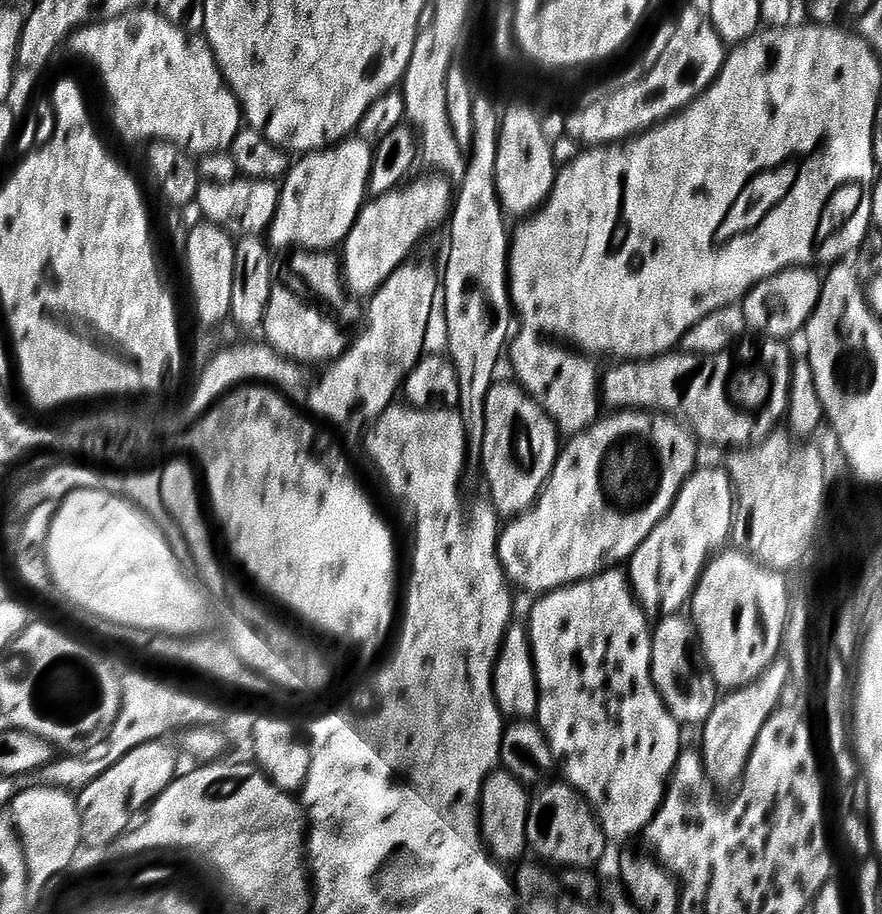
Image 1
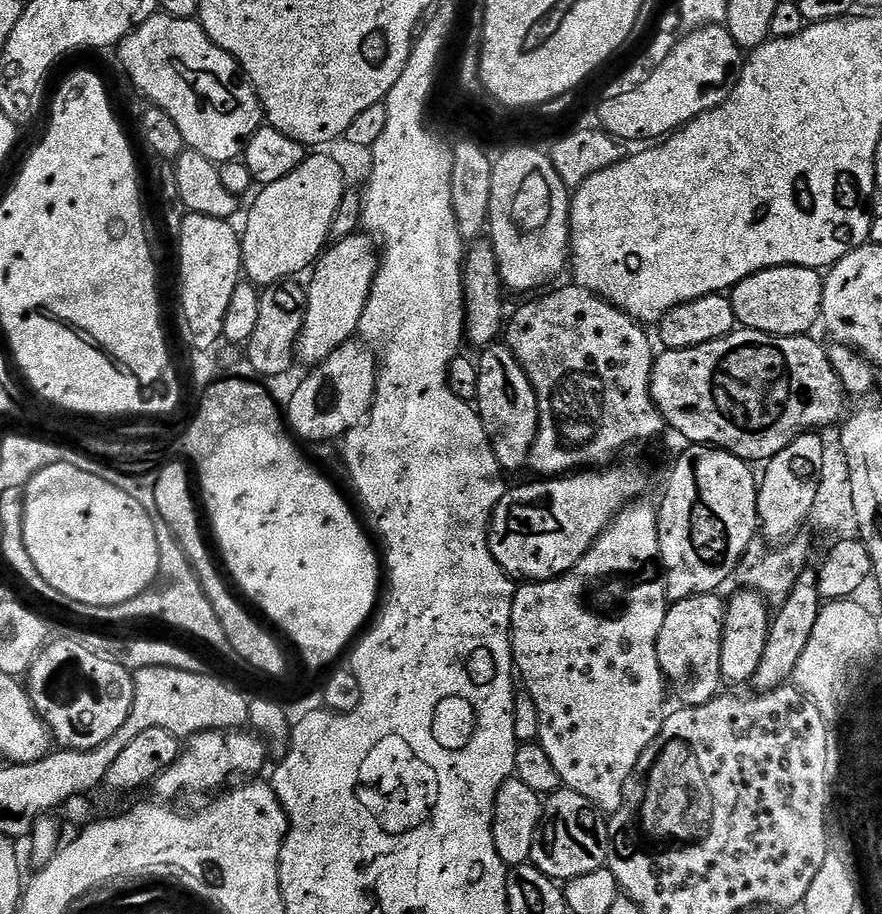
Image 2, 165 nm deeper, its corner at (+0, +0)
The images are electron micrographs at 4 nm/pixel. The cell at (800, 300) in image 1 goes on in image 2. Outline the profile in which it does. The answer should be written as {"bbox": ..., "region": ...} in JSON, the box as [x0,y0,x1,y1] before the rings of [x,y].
{"bbox":[731,268,824,336],"region":[[[771,268],[746,278],[731,289],[737,325],[771,336],[802,336],[811,333],[822,313],[824,276],[814,268]]]}

